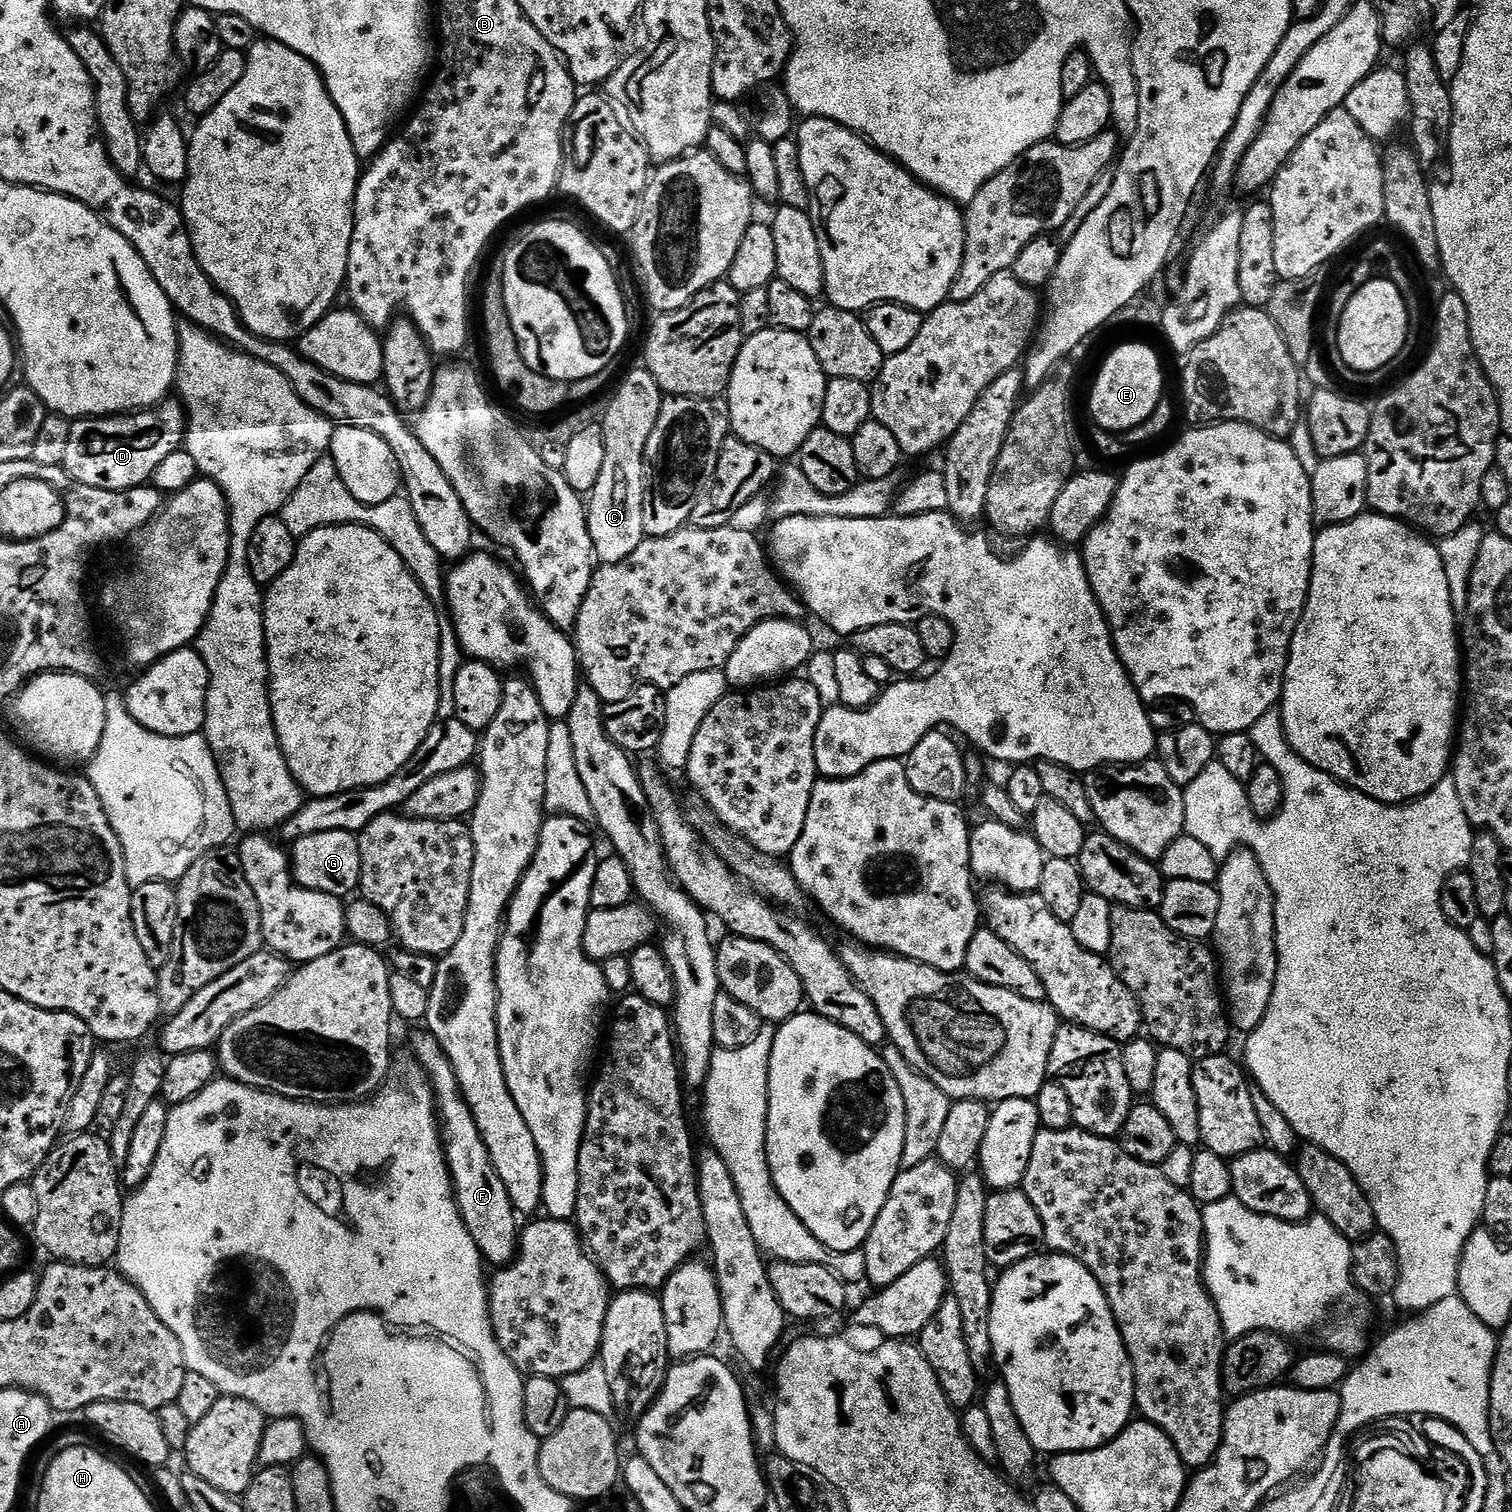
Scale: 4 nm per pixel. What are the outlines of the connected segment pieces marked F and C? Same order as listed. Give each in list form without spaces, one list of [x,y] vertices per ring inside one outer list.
[[[427,1030],[414,1033],[412,1052],[416,1055],[413,1056],[415,1063],[423,1068],[428,1083],[432,1085],[440,1138],[444,1141],[444,1160],[448,1164],[452,1194],[462,1214],[462,1222],[466,1222],[466,1230],[470,1230],[470,1238],[474,1238],[474,1246],[478,1246],[485,1261],[491,1267],[493,1264],[493,1269],[506,1268],[516,1259],[520,1250],[522,1231],[521,1221],[516,1221],[518,1213],[510,1202],[510,1194],[506,1194],[506,1186],[490,1162],[490,1150],[486,1150],[486,1142],[482,1142],[482,1134],[478,1134],[474,1114],[470,1114],[470,1106],[458,1086],[458,1076],[454,1074],[454,1068],[450,1066],[442,1046],[438,1046],[438,1038]]]
[[[646,370],[632,372],[620,384],[616,397],[602,412],[602,427],[606,438],[606,462],[598,482],[587,497],[588,529],[592,539],[592,551],[601,565],[617,564],[622,558],[630,558],[644,539],[642,510],[644,509],[644,451],[650,434],[658,422],[660,408],[666,396],[658,382]]]

